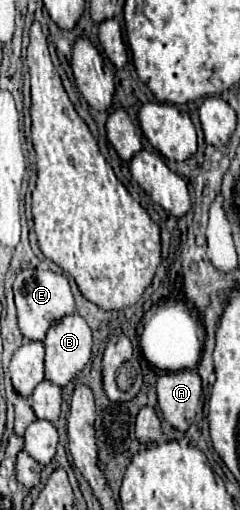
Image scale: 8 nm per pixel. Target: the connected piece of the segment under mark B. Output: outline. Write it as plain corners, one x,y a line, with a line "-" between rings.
80,314
54,322
44,338
46,378
56,386
66,386
90,360
92,332

